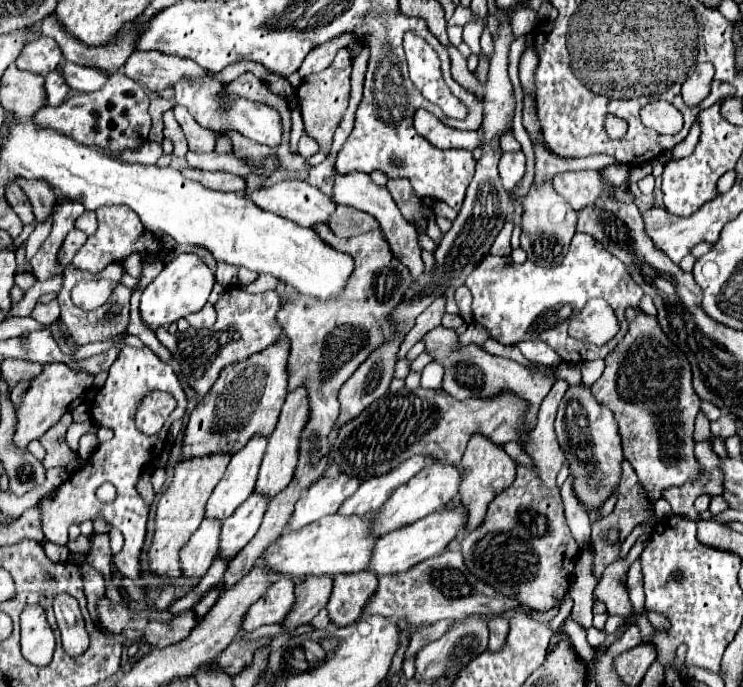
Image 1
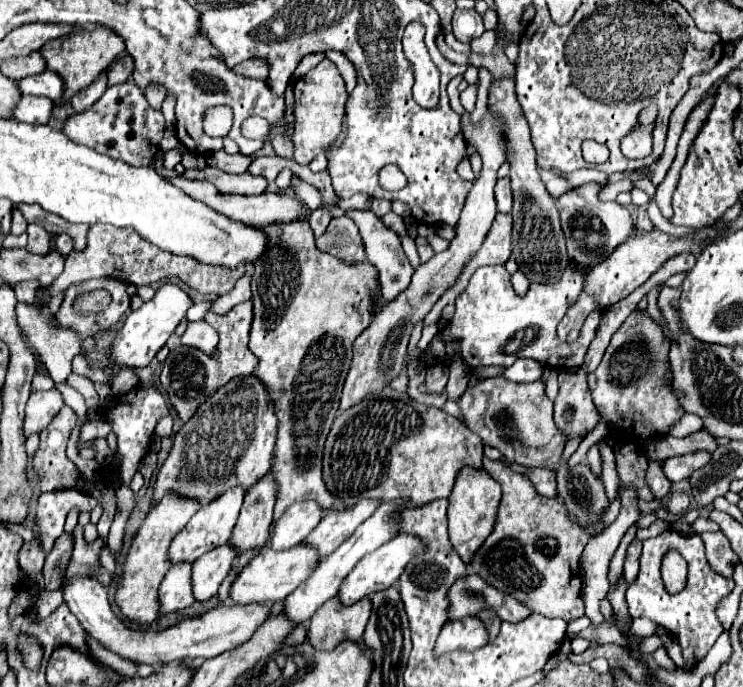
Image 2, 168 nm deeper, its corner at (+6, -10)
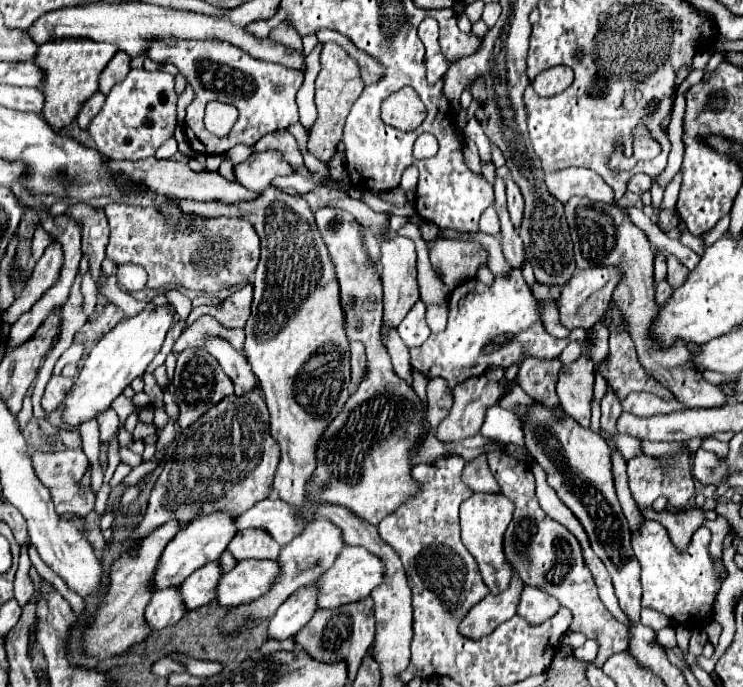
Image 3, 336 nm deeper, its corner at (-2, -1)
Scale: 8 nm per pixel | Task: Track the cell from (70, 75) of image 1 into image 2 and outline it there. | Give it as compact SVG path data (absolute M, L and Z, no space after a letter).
M44 70L38 76L28 76L18 82L22 94L32 96L46 96L54 102L60 102L64 96L64 80L58 74L52 74L52 70Z

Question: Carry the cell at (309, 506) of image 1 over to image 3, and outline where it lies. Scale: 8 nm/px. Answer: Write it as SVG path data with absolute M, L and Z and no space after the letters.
M264 499L256 503L248 513L234 519L236 531L242 533L246 529L264 529L278 545L288 545L296 535L302 533L306 521L298 515L296 507L284 501Z

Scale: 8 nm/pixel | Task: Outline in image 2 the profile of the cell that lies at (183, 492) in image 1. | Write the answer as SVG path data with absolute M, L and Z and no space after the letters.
M172 492L164 494L164 498L150 510L144 524L136 532L116 590L116 602L128 620L138 620L142 624L150 624L152 620L156 620L160 612L160 602L156 602L156 594L164 574L170 568L168 546L172 544L172 538L176 538L176 534L200 510L200 504L196 504L194 500L196 498L180 498L180 494L172 494Z

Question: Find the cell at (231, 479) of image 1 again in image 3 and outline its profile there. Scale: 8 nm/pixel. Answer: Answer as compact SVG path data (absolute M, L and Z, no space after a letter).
M210 513L196 517L186 529L180 529L176 537L166 545L156 571L152 575L152 589L160 591L166 587L178 587L186 577L190 577L196 569L204 567L208 561L218 561L222 551L228 547L230 539L234 537L236 527L232 525L232 515L228 513Z

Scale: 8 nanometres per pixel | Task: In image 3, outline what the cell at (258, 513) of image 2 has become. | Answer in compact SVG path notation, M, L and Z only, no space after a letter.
M248 529L246 533L238 533L230 545L230 553L234 559L244 561L244 559L276 559L280 553L280 545L264 533L262 529Z

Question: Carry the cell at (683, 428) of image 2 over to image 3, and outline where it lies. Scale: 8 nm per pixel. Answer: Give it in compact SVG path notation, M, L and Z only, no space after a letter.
M630 393L624 401L622 401L622 411L630 411L636 417L652 417L652 415L666 415L672 411L680 411L684 409L684 405L680 405L680 401L670 399L664 401L652 393Z

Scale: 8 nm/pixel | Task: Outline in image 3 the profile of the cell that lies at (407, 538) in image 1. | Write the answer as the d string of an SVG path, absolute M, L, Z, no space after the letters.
M344 547L334 565L326 569L318 579L316 579L316 589L318 589L318 609L336 609L346 603L360 601L372 593L374 587L378 587L384 579L384 565L382 561L368 553L364 547Z

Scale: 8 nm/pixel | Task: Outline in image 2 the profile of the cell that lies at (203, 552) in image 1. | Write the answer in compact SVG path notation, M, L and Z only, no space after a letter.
M180 562L180 566L172 566L160 584L160 614L178 612L190 604L192 598L192 564Z

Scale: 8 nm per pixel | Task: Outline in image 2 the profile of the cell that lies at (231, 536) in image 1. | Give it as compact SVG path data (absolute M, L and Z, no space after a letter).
M226 542L208 554L202 554L192 566L192 592L196 600L208 600L216 596L220 582L228 576L236 554L232 554L232 544Z

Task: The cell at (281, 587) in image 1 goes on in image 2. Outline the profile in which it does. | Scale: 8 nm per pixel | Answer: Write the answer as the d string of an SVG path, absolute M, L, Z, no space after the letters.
M74 578L68 584L64 582L62 592L70 612L80 620L80 624L92 638L96 638L106 650L138 664L166 664L176 660L202 662L206 658L214 658L244 644L270 616L270 608L266 604L222 604L202 616L186 618L184 622L178 622L164 630L134 630L112 612L106 588L96 578Z

